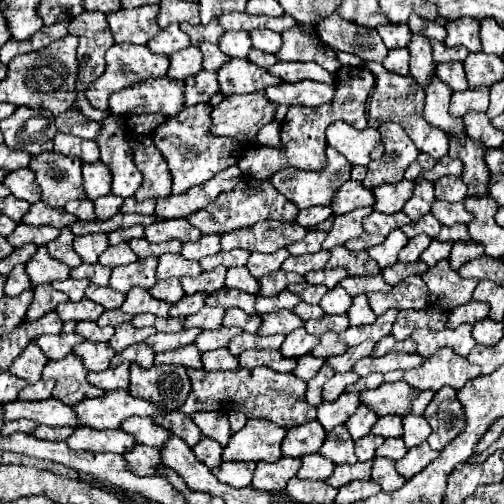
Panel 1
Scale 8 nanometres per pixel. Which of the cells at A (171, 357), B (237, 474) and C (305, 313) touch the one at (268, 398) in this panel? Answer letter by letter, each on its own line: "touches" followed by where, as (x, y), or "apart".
A: touches (194, 368)
B: apart
C: apart

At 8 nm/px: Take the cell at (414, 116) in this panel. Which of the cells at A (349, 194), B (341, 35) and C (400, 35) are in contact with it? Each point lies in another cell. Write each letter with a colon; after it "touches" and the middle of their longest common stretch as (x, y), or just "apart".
A: apart
B: touches (372, 60)
C: apart

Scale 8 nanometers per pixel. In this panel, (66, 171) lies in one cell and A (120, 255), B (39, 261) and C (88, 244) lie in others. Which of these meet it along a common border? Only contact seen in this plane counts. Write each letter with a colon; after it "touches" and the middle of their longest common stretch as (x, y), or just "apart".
A: apart
B: apart
C: apart

